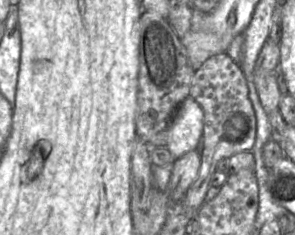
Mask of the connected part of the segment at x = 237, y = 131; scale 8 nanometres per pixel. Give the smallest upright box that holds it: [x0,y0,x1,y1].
[184,53,256,214]

